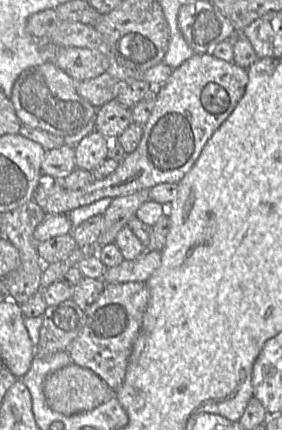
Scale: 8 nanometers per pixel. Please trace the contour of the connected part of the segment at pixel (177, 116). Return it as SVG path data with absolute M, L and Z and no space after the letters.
M195 53L179 67L173 69L169 78L162 85L154 87L156 102L148 121L142 126L143 134L139 145L132 153L125 155L113 173L102 180L94 180L78 190L60 189L54 186L52 180L44 177L35 189L32 200L46 214L66 214L102 198L127 196L144 189L149 190L162 183L177 184L192 168L212 134L234 110L245 93L247 83L246 69L234 62L216 58L211 53Z

